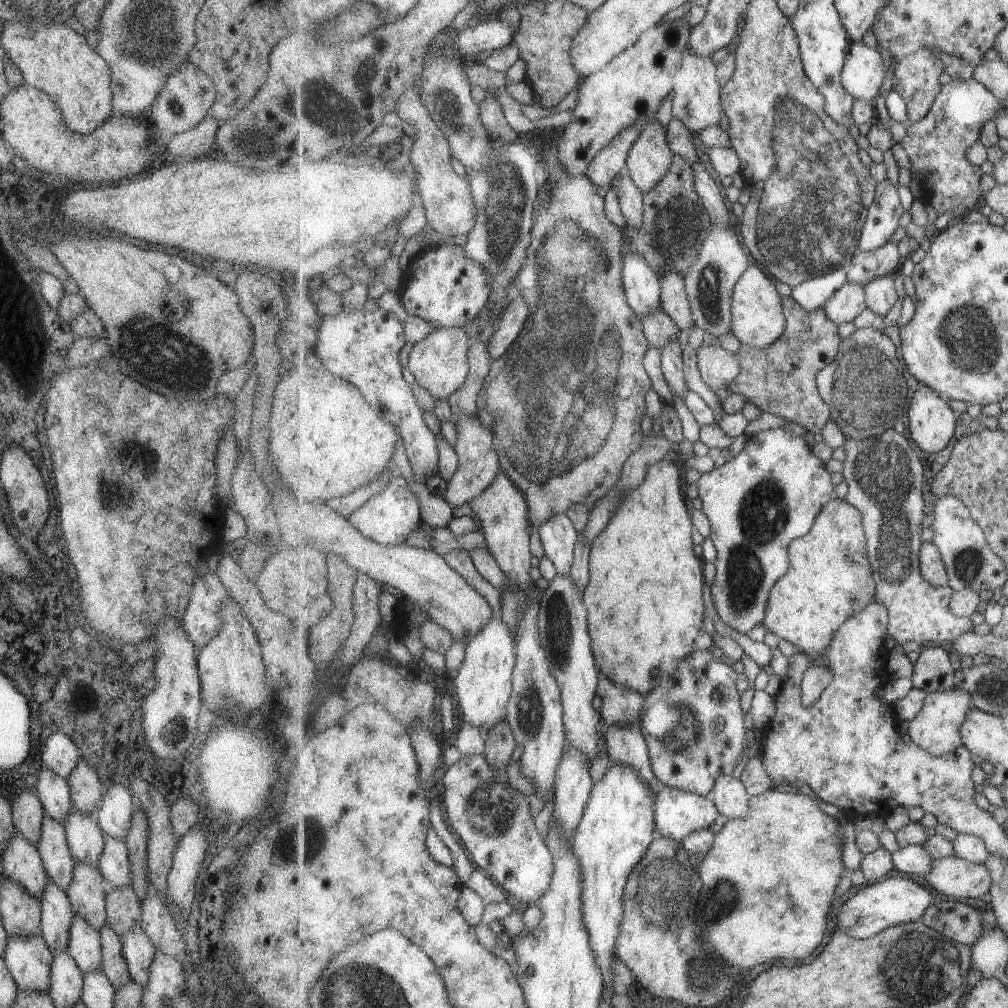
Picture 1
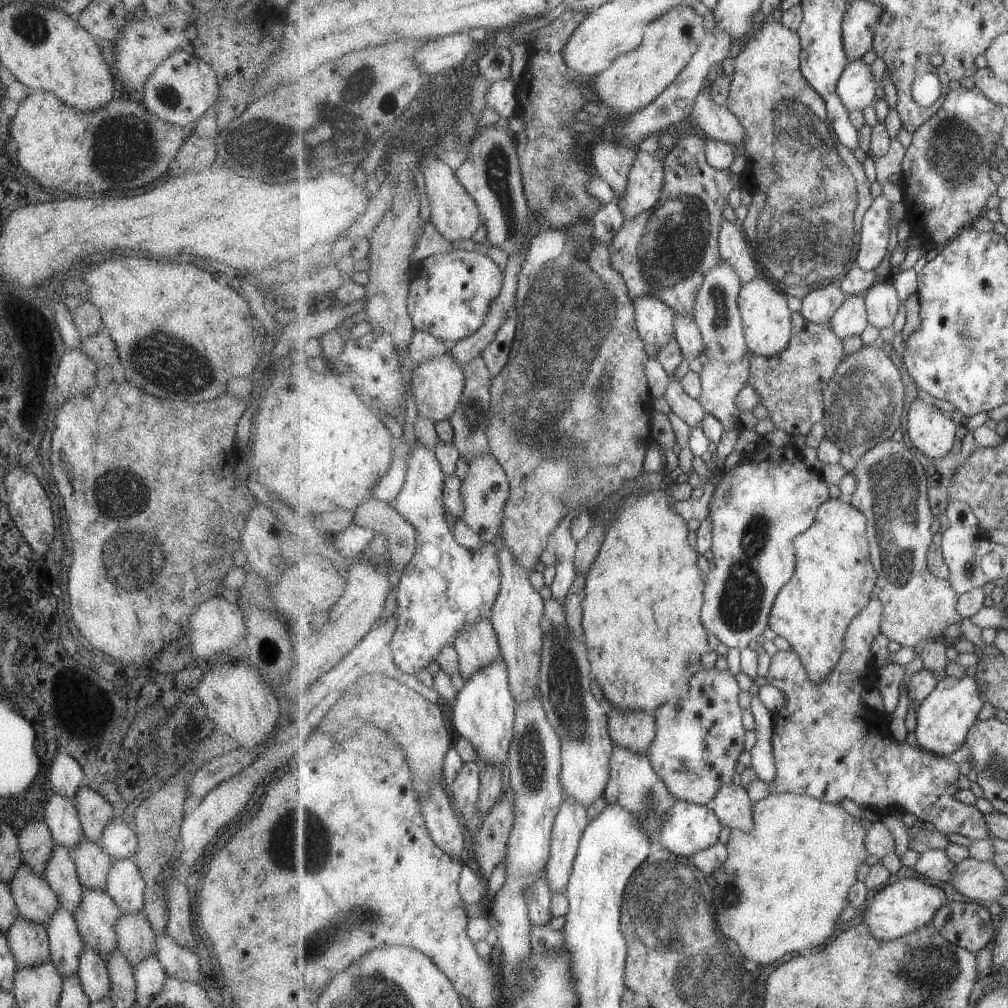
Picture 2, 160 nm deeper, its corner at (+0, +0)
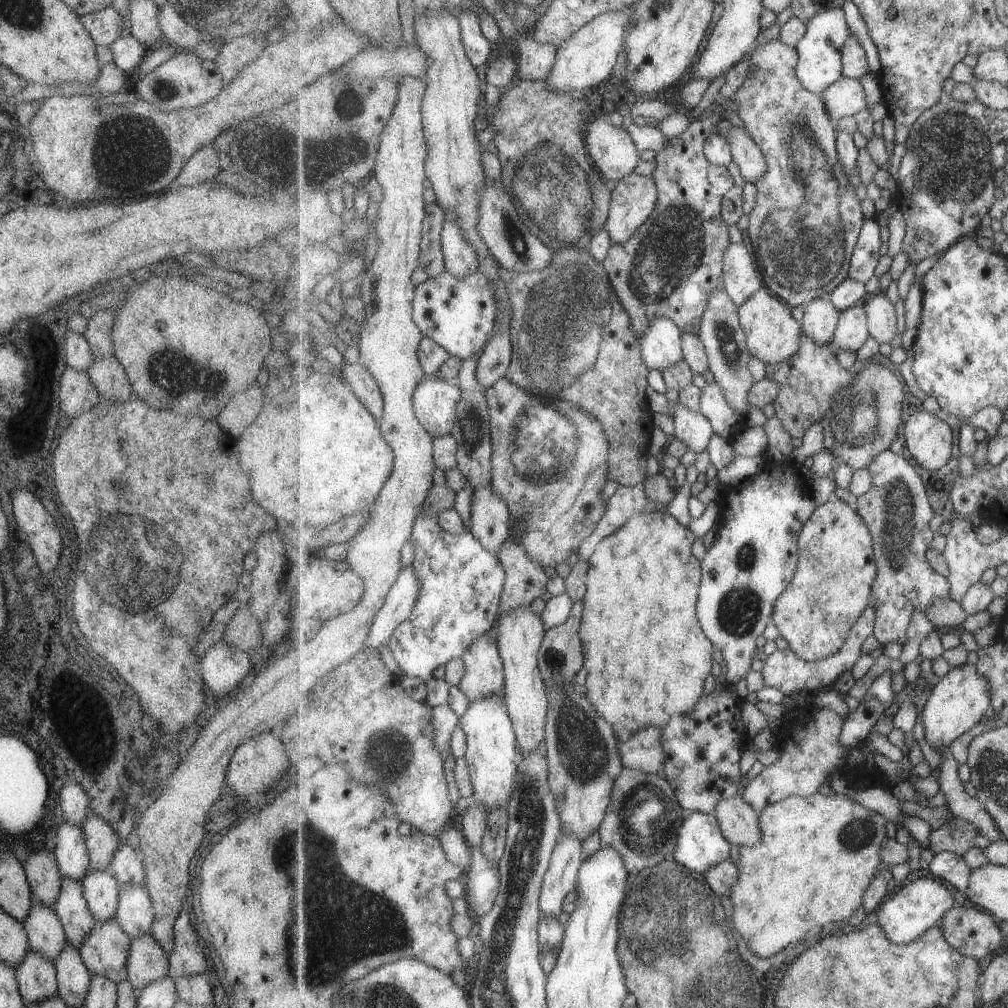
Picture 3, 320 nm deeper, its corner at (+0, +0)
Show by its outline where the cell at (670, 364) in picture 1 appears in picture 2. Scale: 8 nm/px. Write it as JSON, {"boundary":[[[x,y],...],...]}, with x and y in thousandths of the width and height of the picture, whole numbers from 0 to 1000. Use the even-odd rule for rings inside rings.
{"boundary":[[[668,373],[666,375],[660,393],[666,408],[678,417],[685,426],[695,424],[696,417],[700,413],[696,399],[684,393],[675,377],[669,377]]]}

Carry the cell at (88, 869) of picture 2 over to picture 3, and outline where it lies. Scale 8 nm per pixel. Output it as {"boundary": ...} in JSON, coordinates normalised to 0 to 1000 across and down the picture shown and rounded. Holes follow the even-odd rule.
{"boundary":[[[108,863],[90,864],[79,875],[82,891],[94,914],[112,912],[117,898],[118,877]]]}

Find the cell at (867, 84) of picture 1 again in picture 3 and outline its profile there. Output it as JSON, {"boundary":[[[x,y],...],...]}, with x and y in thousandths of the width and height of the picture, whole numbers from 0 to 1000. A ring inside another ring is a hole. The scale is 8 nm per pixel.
{"boundary":[[[836,75],[822,88],[818,88],[814,95],[818,100],[819,110],[828,122],[854,111],[864,101],[864,98],[858,95],[858,87],[852,79]]]}

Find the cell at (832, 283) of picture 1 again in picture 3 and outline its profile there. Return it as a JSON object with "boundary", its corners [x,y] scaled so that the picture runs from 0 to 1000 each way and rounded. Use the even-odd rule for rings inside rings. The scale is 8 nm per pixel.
{"boundary":[[[821,294],[808,297],[795,317],[796,327],[814,342],[827,342],[833,308]]]}

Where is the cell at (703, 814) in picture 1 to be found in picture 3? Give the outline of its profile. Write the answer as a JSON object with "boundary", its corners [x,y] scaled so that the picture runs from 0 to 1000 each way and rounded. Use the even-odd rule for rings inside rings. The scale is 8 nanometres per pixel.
{"boundary":[[[693,805],[679,813],[668,852],[683,862],[698,868],[725,847],[725,836],[719,831],[708,807]]]}

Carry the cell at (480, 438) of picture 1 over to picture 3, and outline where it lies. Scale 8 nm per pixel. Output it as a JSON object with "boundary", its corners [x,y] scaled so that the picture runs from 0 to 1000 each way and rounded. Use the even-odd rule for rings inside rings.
{"boundary":[[[488,480],[470,485],[468,498],[465,529],[469,529],[480,543],[493,551],[507,532],[504,500],[490,490]]]}

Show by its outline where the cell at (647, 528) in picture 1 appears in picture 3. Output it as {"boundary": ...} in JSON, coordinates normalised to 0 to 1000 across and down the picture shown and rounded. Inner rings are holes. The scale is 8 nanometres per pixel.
{"boundary":[[[656,507],[638,508],[597,536],[583,556],[580,609],[574,627],[580,641],[580,665],[584,665],[578,687],[582,690],[580,683],[584,683],[585,698],[590,698],[595,710],[609,720],[618,735],[642,721],[660,723],[669,708],[688,707],[698,689],[697,681],[707,665],[707,657],[713,654],[708,637],[697,627],[691,613],[697,570],[696,556],[688,547],[690,535],[690,530],[670,512]]]}

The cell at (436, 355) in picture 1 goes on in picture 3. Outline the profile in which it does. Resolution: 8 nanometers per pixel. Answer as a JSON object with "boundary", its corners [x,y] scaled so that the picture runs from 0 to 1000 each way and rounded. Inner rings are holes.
{"boundary":[[[424,373],[411,391],[411,406],[422,427],[431,435],[449,431],[454,419],[458,387],[451,378]]]}

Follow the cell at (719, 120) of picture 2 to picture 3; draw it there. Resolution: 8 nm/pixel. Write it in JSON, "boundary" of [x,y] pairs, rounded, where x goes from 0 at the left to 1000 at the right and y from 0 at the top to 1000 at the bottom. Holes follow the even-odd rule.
{"boundary":[[[728,126],[728,129],[719,135],[725,142],[728,161],[735,169],[735,175],[739,181],[751,184],[762,171],[762,161],[756,147],[735,127]]]}

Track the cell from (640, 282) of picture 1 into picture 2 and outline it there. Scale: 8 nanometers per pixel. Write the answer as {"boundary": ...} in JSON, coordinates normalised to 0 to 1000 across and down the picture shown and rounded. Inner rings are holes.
{"boundary":[[[634,295],[629,299],[630,315],[646,356],[653,355],[653,349],[670,331],[671,310],[650,295]]]}

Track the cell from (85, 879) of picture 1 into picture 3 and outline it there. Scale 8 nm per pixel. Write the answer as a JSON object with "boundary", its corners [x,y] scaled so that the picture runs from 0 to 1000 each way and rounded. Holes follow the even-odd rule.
{"boundary":[[[115,912],[93,914],[93,920],[84,928],[78,940],[82,956],[91,967],[100,967],[116,976],[126,973],[125,956],[129,938],[129,931],[120,923]]]}

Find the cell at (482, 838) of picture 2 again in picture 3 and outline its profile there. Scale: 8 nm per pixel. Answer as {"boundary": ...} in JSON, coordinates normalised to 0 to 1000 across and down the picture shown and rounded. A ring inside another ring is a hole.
{"boundary":[[[476,840],[468,843],[470,854],[463,866],[464,884],[461,893],[465,905],[474,913],[490,900],[496,886],[496,856],[483,853]]]}

